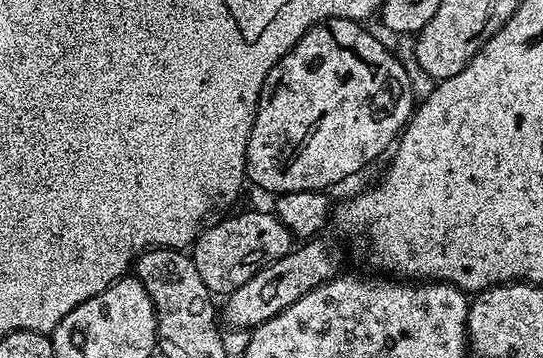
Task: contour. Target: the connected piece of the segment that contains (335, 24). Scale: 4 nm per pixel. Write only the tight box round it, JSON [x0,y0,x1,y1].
[246,19,416,196]

